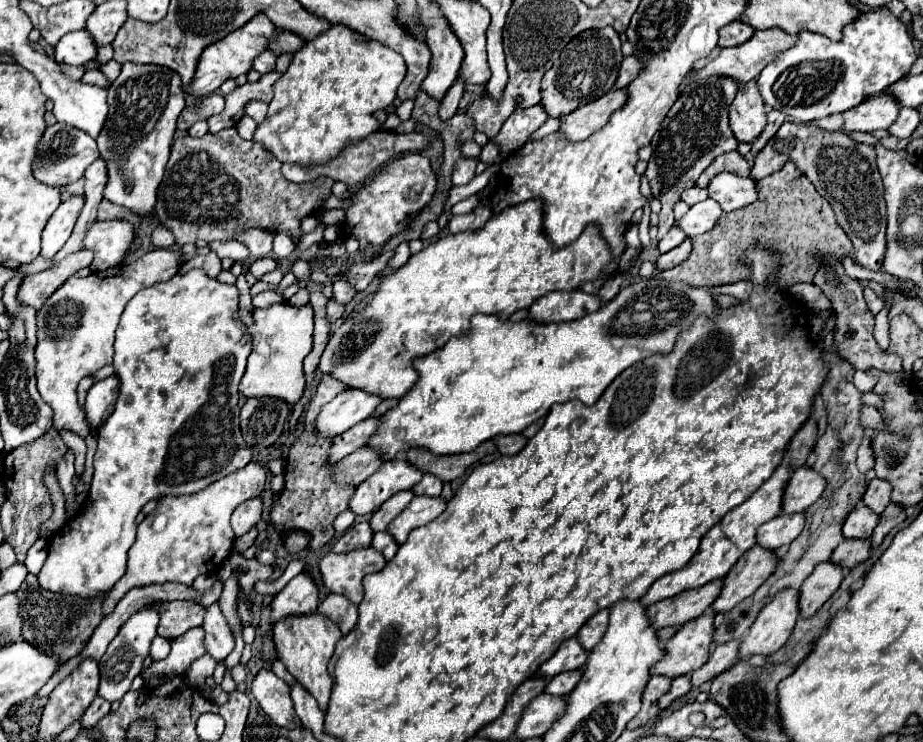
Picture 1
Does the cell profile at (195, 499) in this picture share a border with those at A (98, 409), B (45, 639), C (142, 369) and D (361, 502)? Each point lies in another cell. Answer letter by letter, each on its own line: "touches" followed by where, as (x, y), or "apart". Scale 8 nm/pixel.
A: apart
B: touches (105, 602)
C: touches (205, 487)
D: apart

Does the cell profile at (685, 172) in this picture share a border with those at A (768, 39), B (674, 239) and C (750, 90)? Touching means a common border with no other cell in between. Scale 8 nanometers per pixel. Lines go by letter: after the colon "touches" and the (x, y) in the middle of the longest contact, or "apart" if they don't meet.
A: touches (717, 74)
B: touches (666, 232)
C: touches (727, 117)

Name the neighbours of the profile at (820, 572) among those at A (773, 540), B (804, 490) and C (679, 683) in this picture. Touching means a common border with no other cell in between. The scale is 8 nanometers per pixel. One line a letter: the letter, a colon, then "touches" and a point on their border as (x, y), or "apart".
A: apart
B: apart
C: apart

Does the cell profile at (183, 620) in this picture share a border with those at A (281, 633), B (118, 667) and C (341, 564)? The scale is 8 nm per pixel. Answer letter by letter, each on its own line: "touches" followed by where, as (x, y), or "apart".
A: apart
B: touches (159, 620)
C: apart

